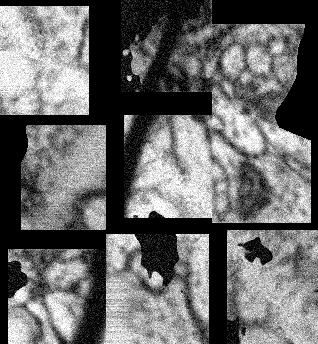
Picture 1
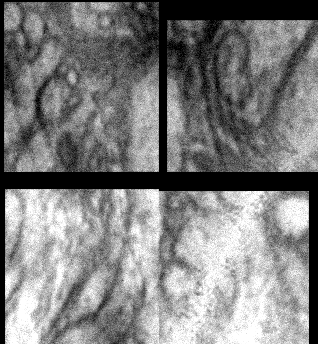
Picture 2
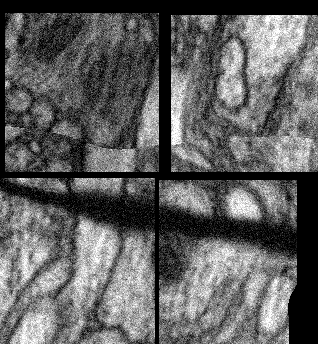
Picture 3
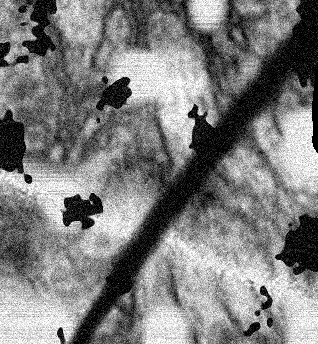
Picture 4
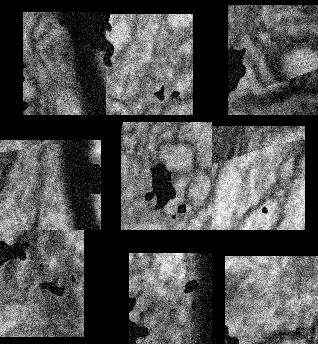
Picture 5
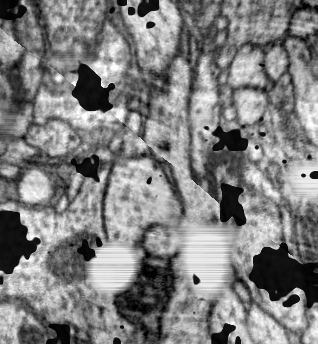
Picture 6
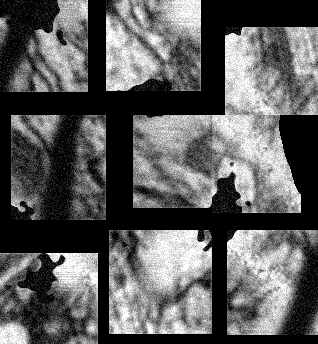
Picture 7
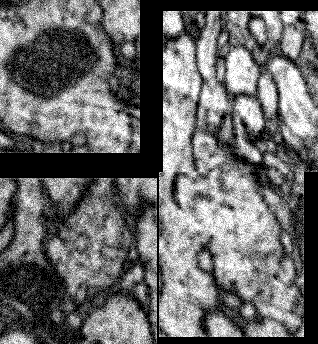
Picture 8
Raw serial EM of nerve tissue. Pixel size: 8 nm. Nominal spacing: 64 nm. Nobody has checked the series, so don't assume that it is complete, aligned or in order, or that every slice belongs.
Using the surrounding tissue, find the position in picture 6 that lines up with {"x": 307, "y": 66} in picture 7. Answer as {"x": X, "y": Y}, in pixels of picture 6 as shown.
{"x": 59, "y": 13}

